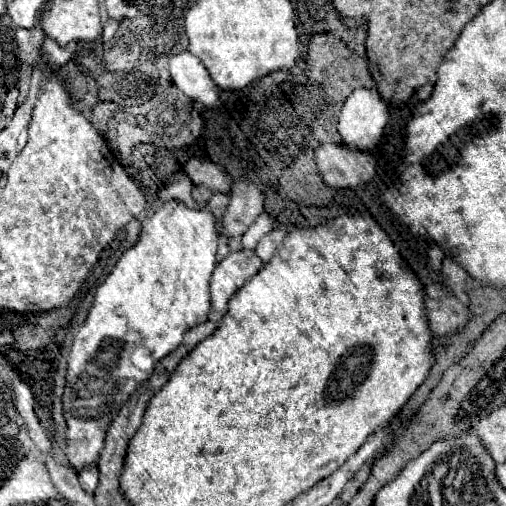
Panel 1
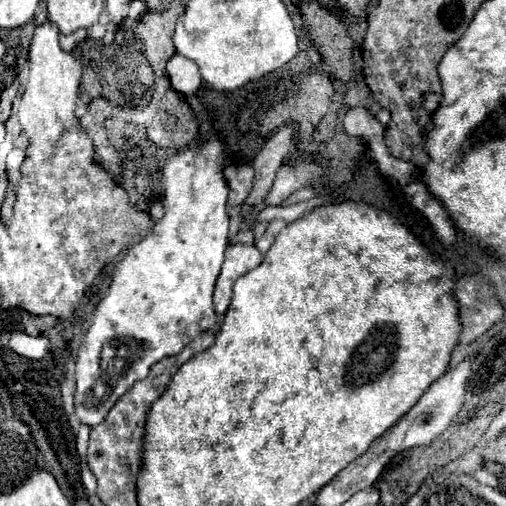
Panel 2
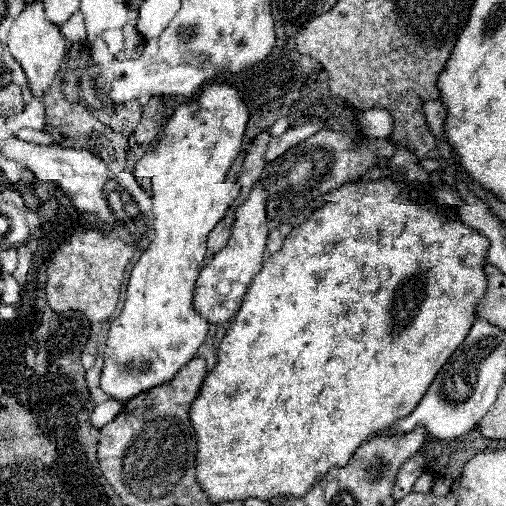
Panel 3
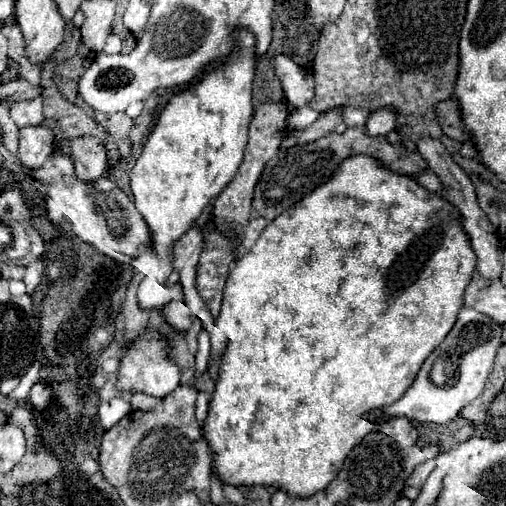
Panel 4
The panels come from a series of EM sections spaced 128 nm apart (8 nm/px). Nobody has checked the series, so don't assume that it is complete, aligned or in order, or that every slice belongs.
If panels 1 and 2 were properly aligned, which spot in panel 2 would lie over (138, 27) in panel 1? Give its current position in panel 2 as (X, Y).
(140, 23)

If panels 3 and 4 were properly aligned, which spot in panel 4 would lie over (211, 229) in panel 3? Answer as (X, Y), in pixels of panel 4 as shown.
(196, 223)

